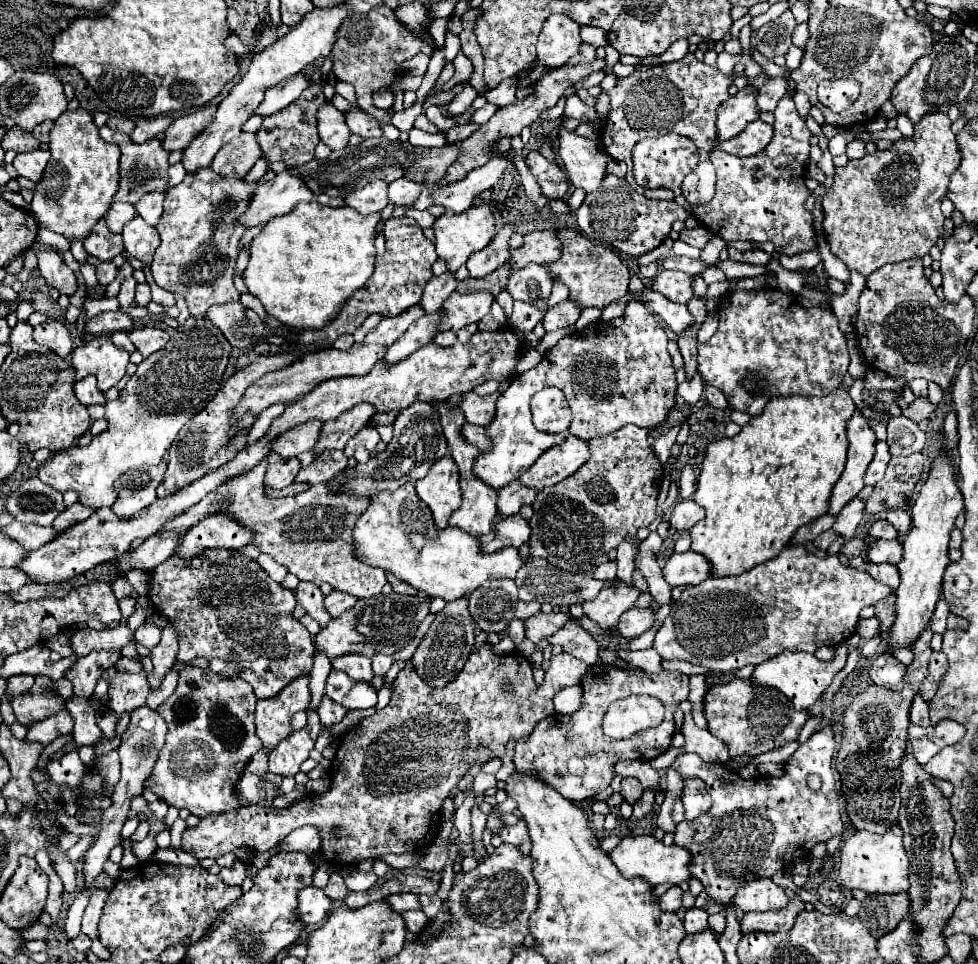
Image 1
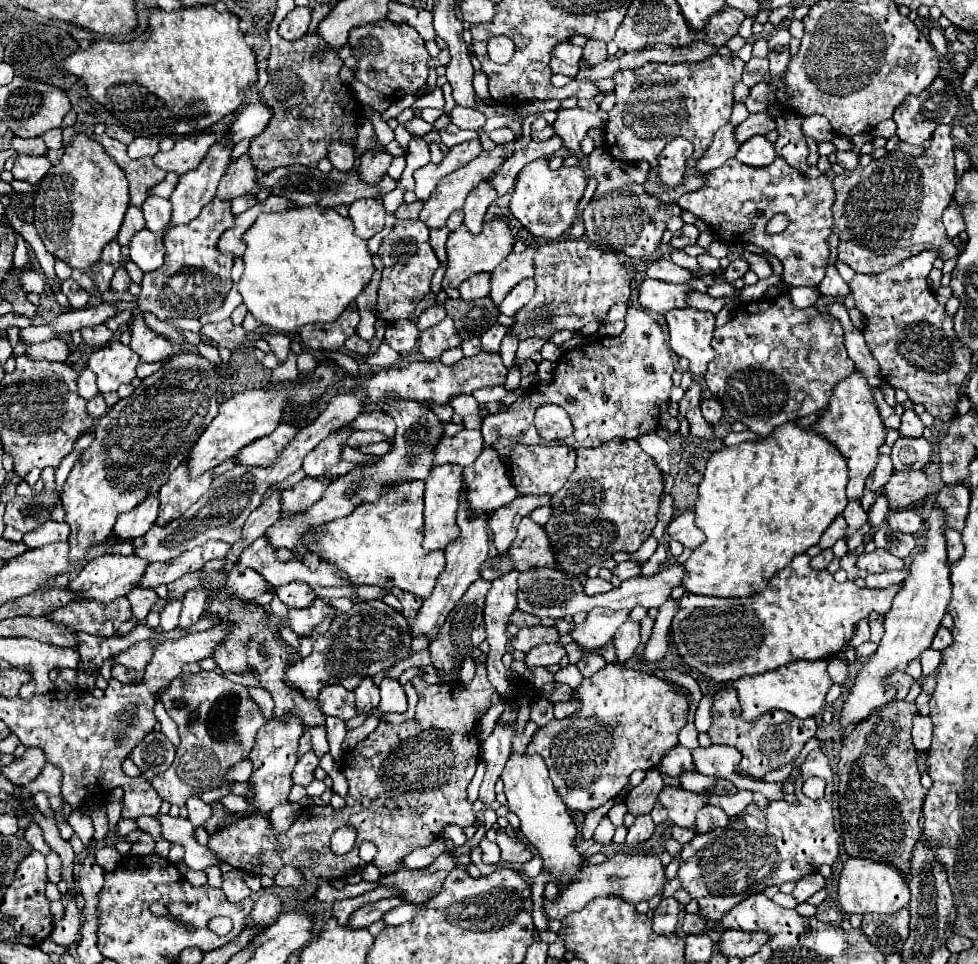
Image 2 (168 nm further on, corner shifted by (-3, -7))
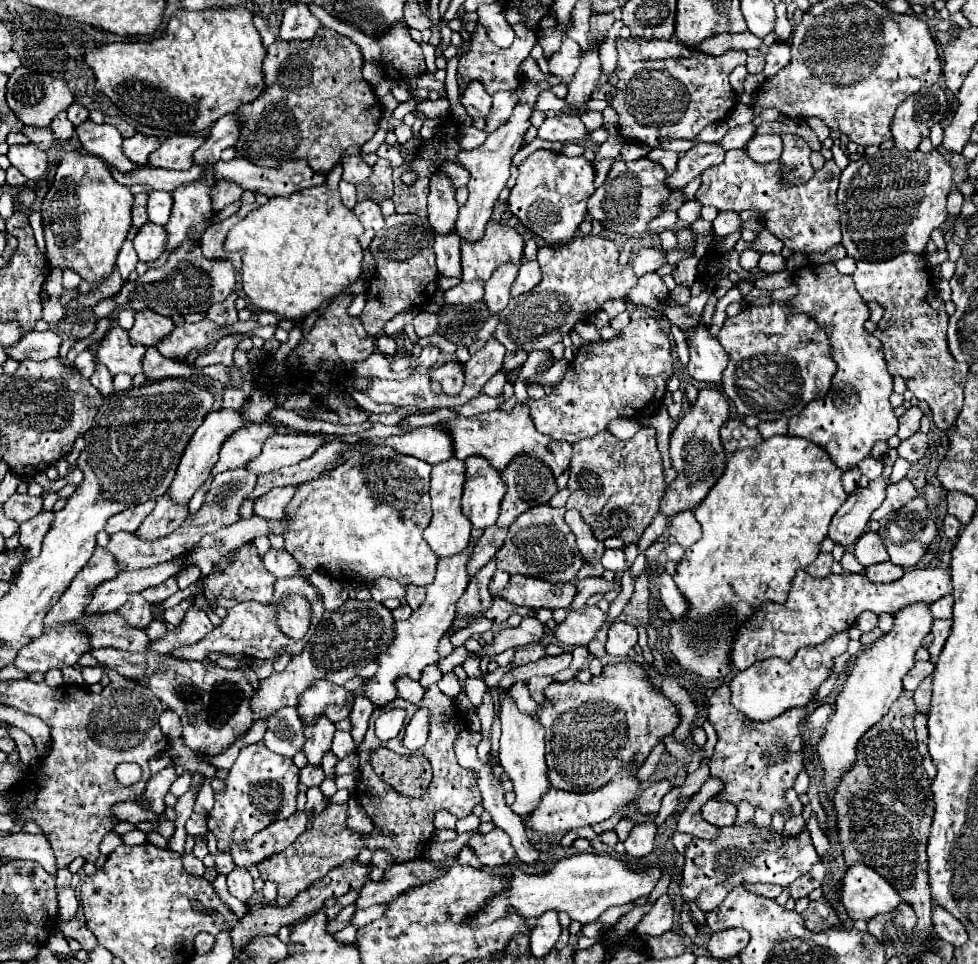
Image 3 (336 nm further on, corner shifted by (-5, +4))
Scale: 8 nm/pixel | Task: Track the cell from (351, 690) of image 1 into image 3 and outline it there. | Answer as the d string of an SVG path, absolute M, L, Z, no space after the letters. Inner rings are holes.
M314 682L314 686L310 686L310 690L306 690L298 702L298 716L304 722L312 722L318 714L324 712L326 706L346 706L352 696L354 694L350 690L334 682Z

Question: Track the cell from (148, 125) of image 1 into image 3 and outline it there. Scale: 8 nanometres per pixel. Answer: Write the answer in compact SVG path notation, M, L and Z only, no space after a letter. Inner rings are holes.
M142 132L134 134L132 138L126 138L122 148L124 148L124 154L132 160L132 162L138 162L140 166L148 164L148 156L150 152L154 152L156 148L160 146L160 140L156 136L146 136Z

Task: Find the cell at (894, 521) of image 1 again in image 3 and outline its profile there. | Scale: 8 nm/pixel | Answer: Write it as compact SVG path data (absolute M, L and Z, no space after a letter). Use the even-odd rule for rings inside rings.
M908 478L900 480L898 484L892 484L892 486L888 484L888 488L886 488L886 498L884 498L884 502L880 504L880 508L874 510L872 520L882 520L882 516L900 510L902 506L906 506L906 504L908 504L910 500L914 500L916 496L918 496L918 490L910 484Z

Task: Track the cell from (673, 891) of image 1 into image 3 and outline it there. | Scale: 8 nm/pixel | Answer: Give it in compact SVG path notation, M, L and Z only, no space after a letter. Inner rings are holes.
M664 894L654 902L652 910L642 918L642 922L636 924L636 932L656 936L656 934L664 934L666 930L670 930L672 924L674 924L672 898L668 894Z

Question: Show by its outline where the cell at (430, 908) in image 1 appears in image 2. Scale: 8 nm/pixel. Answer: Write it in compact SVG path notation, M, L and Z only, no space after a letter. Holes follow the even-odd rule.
M402 903L394 909L390 909L382 919L386 925L400 925L404 921L410 921L414 917L414 913L420 909L420 905L414 905L414 903Z

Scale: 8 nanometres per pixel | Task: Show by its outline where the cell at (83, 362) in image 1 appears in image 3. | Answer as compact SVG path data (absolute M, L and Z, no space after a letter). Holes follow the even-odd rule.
M114 326L108 330L104 340L98 346L98 360L110 370L112 376L126 372L130 376L136 376L142 372L140 360L144 354L144 346L132 346L128 332L120 326Z

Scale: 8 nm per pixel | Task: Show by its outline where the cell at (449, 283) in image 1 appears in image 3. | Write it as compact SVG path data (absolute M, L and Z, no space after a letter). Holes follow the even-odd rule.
M420 312L414 318L414 332L422 338L422 336L432 336L436 332L438 326L438 314L436 312Z

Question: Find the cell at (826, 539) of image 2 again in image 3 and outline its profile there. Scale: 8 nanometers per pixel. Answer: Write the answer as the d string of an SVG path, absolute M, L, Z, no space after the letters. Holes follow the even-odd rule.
M876 478L870 480L866 488L860 488L856 494L848 496L848 500L840 506L838 514L834 514L830 522L828 536L842 546L854 544L866 530L870 522L870 514L882 504L882 498L886 496L886 484L890 484L888 478Z

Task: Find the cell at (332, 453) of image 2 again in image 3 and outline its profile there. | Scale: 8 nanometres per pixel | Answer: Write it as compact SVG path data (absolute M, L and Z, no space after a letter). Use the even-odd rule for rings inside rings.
M292 432L292 434L272 434L258 458L250 462L250 470L254 474L268 474L284 466L298 464L300 460L310 458L318 448L326 444L324 434L308 434L308 432Z

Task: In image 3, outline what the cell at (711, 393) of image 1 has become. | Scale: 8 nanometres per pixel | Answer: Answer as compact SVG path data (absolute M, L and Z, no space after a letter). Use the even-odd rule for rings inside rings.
M702 388L698 392L698 400L694 408L679 420L676 430L670 436L670 458L672 468L678 472L676 482L666 486L666 494L660 502L660 508L666 516L672 516L680 510L694 510L702 496L708 494L708 488L722 476L726 452L720 444L720 426L728 420L730 404L726 396L716 388Z

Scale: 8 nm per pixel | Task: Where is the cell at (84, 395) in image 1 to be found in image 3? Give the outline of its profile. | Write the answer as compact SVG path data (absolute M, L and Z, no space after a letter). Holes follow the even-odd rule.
M84 350L82 354L78 354L78 358L74 360L74 366L78 368L78 372L80 372L84 378L90 378L90 376L94 374L94 370L96 370L94 358L92 358L92 354L90 354L88 350Z

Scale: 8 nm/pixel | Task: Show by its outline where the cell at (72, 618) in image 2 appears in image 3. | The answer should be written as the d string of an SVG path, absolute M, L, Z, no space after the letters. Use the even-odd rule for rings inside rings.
M132 594L130 600L118 608L118 614L128 622L128 626L134 628L146 628L154 620L150 602L146 602L142 594Z

